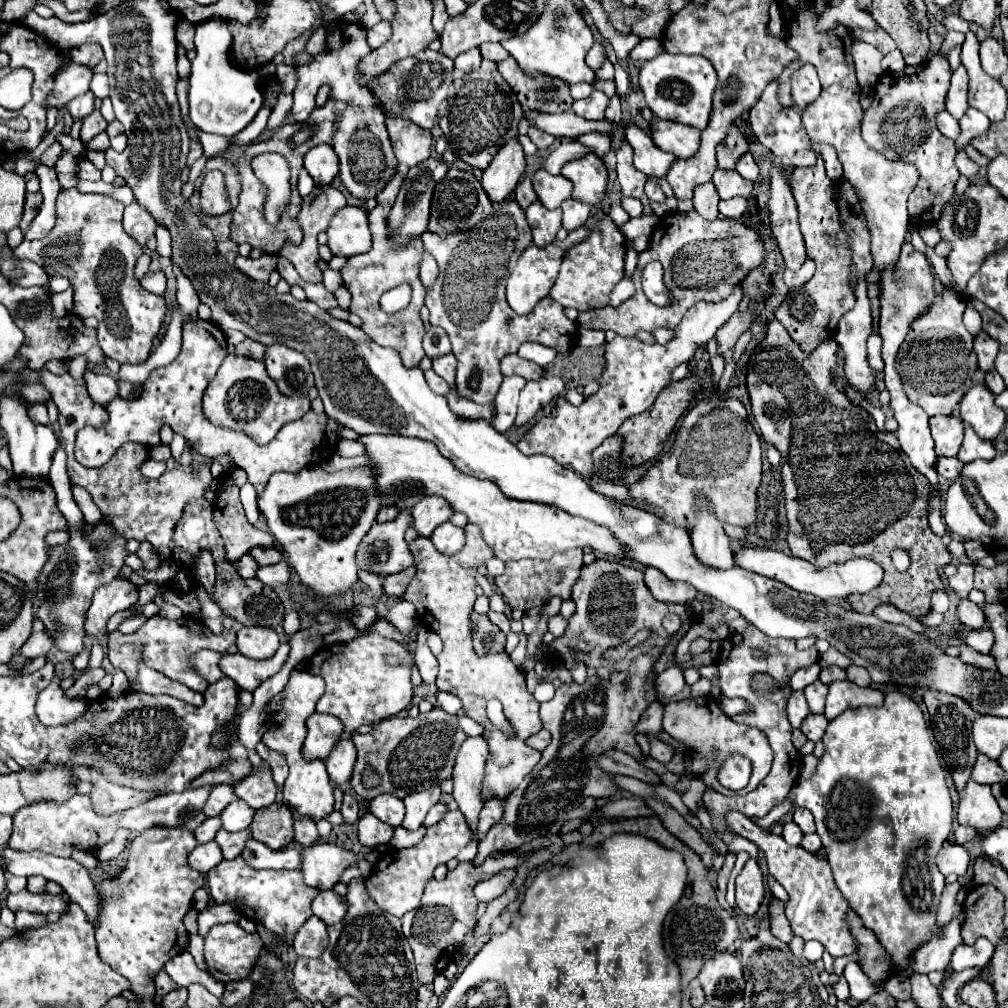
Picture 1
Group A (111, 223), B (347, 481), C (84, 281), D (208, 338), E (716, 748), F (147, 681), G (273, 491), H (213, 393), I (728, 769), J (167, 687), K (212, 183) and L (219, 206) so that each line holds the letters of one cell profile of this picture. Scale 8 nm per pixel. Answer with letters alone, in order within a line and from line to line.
A C
B G
D
E
F J
H
I
K L

